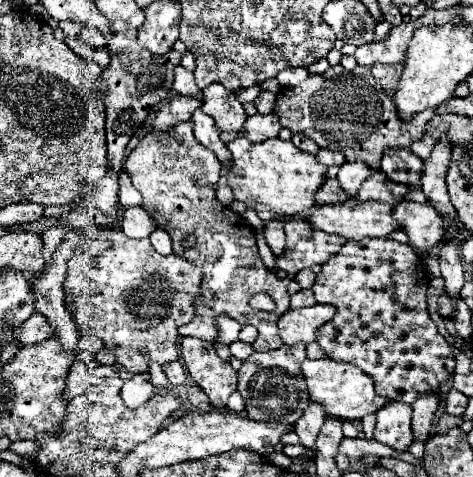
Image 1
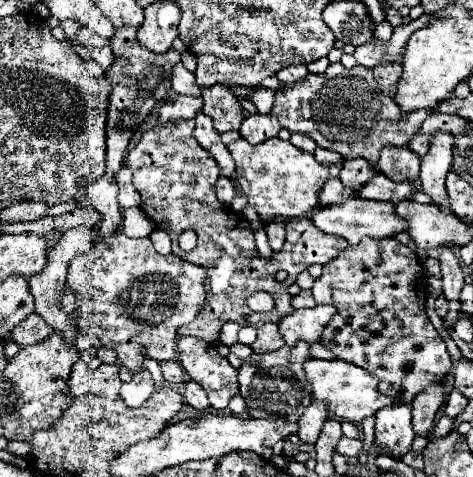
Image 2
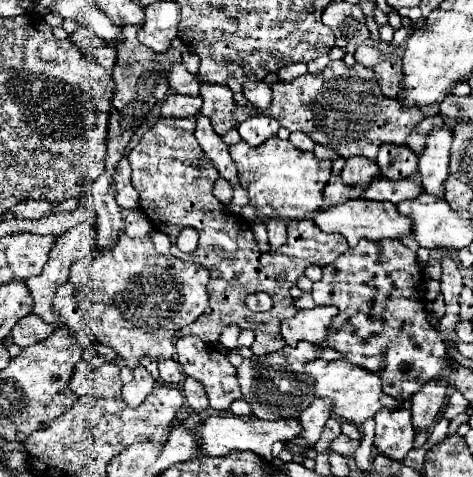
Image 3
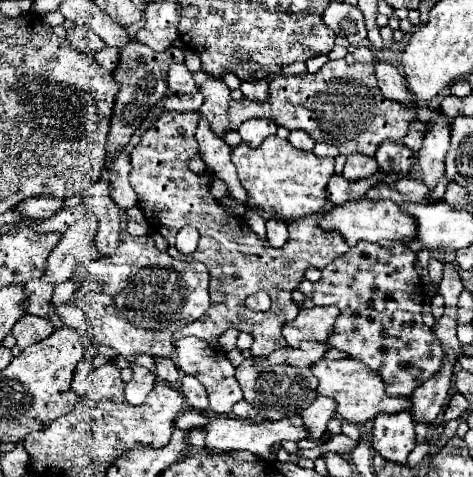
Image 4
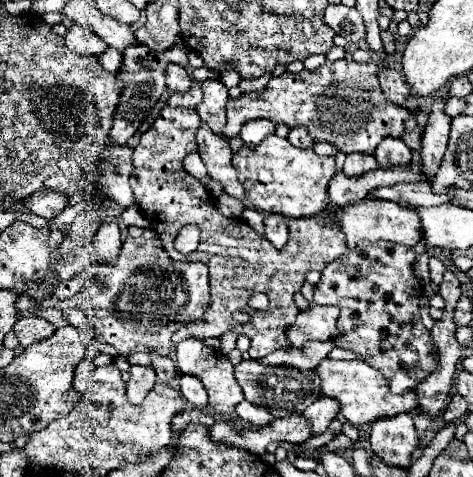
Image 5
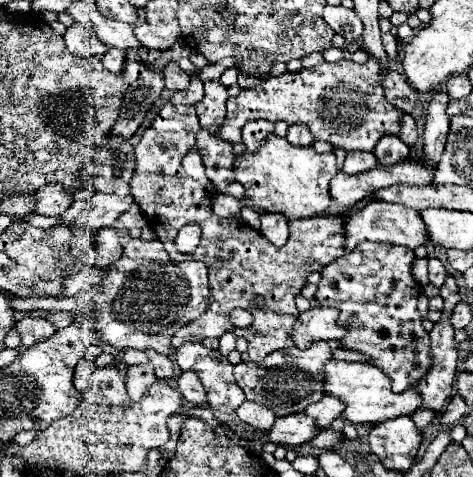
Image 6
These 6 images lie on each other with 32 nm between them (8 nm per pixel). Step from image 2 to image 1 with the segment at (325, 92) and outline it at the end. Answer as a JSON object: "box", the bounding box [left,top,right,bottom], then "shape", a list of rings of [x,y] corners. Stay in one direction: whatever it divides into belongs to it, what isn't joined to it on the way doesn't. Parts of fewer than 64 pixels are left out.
{"box":[274,66,434,170],"shape":[[[330,66],[324,74],[310,74],[304,82],[296,84],[294,88],[282,88],[276,96],[274,114],[280,118],[282,128],[288,128],[290,132],[300,132],[308,138],[312,138],[320,148],[342,152],[348,162],[362,160],[372,170],[380,168],[380,158],[386,148],[408,148],[414,140],[424,136],[424,124],[430,120],[434,110],[424,110],[412,116],[408,124],[396,116],[396,104],[392,104],[392,98],[384,94],[384,90],[372,82],[370,68],[356,66],[354,70],[346,70],[344,66]]]}

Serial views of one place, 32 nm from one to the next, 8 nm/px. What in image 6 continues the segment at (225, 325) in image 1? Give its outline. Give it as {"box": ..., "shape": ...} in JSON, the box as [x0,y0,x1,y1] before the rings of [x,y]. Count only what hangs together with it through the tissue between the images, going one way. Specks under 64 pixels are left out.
{"box":[220,332,236,356],"shape":[[[226,332],[222,338],[220,338],[220,354],[222,356],[228,356],[232,350],[236,348],[236,336],[232,332]]]}

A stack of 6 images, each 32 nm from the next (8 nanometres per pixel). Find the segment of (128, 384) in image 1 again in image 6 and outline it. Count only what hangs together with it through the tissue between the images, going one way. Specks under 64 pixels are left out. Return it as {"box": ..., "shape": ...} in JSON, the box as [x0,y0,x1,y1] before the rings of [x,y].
{"box":[126,364,156,402],"shape":[[[134,364],[134,366],[128,366],[126,370],[126,390],[128,390],[128,396],[138,402],[144,392],[156,382],[156,376],[154,376],[154,368],[152,364]]]}

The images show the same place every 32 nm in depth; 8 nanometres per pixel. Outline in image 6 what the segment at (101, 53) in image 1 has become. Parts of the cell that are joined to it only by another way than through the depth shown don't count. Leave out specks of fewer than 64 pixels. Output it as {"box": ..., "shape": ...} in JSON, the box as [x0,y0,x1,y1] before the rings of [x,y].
{"box":[102,48,126,74],"shape":[[[110,48],[110,50],[102,56],[104,68],[110,70],[110,72],[114,72],[114,74],[122,74],[124,62],[126,62],[126,52],[120,52],[120,50],[116,50],[116,48]]]}

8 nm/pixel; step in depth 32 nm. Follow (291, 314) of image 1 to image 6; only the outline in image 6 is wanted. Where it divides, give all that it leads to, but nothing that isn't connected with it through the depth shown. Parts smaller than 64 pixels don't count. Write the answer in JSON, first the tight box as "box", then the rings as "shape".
{"box":[292,306,346,348],"shape":[[[314,306],[308,312],[302,312],[294,324],[292,340],[298,348],[308,348],[314,342],[342,340],[346,328],[338,326],[338,308],[332,306]]]}

